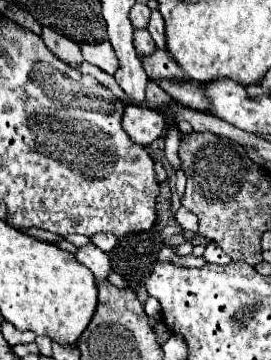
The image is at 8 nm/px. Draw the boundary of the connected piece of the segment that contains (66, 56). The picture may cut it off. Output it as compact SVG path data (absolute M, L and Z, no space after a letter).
M42 28L42 40L46 44L46 48L62 62L66 64L82 64L84 58L80 54L80 44L72 42L70 38L50 30L50 28Z

